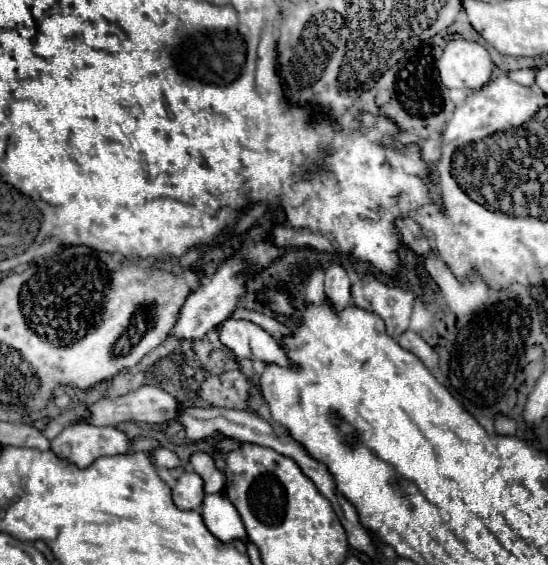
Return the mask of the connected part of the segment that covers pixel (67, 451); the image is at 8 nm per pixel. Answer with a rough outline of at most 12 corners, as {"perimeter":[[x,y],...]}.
{"perimeter":[[68,425],[52,451],[84,469],[98,457],[126,453],[116,427]]}

